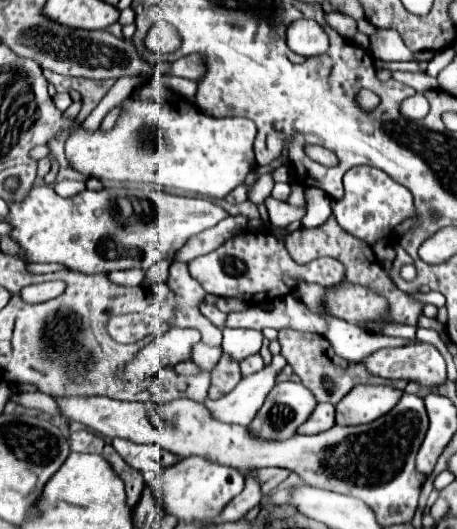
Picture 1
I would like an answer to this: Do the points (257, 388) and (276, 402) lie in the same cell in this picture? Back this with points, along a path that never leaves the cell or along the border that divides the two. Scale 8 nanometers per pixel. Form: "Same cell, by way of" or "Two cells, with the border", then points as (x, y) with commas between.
Two cells, with the border (249, 427), (276, 381)

